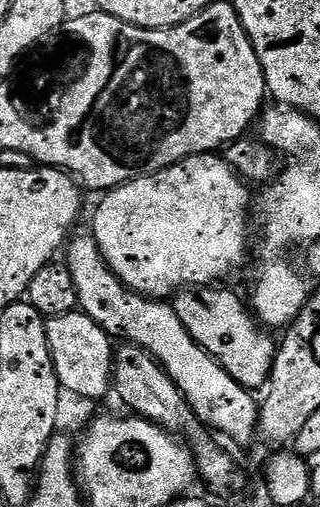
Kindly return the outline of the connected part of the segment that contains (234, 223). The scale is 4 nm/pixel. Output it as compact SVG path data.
M204 154L202 156L190 156L188 160L177 162L165 170L155 172L152 176L139 176L136 180L131 180L123 184L120 188L112 188L106 193L107 196L99 204L99 209L95 212L95 229L93 235L97 242L105 262L132 290L140 296L150 296L152 298L171 298L181 288L192 284L215 284L223 282L226 276L231 276L247 260L247 215L251 212L251 192L242 176L234 172L227 165L226 159L215 154Z

